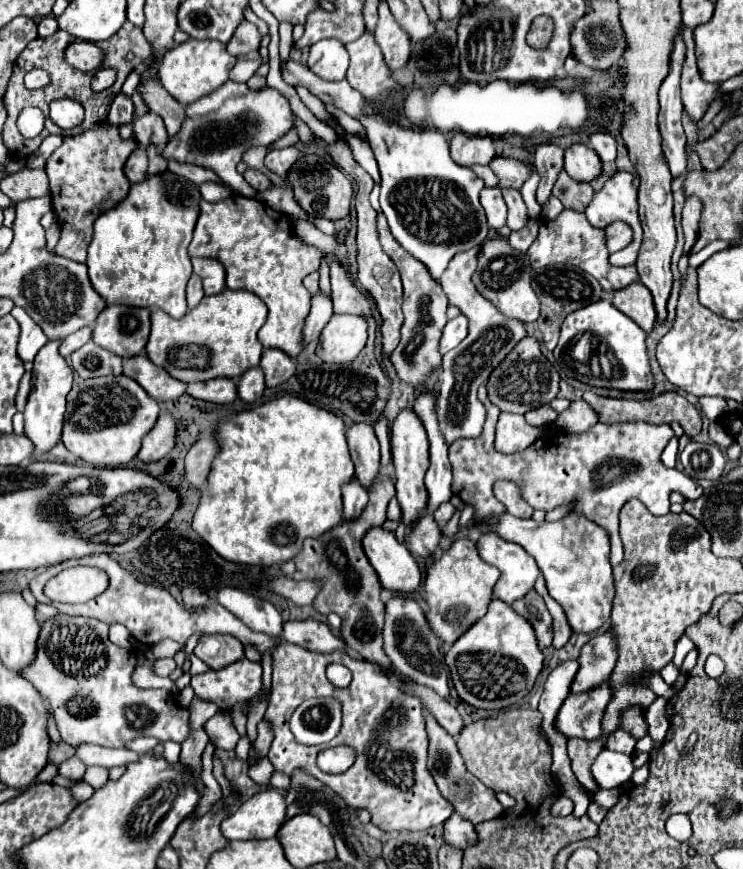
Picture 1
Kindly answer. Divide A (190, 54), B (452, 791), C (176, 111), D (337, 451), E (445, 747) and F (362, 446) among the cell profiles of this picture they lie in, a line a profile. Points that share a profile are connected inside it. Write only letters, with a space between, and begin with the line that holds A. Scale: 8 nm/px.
A
B E
C
D
F

